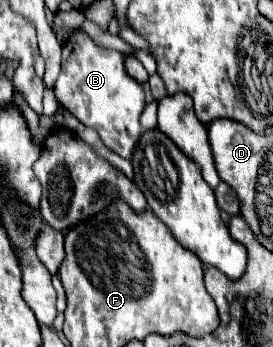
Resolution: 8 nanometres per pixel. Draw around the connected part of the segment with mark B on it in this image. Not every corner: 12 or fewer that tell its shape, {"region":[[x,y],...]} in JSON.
{"region":[[87,34],[63,44],[55,96],[111,152],[143,134],[141,84]]}

